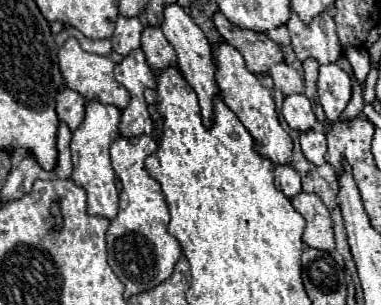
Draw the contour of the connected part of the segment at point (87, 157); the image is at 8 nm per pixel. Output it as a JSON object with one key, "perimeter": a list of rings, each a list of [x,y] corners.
{"perimeter":[[[91,100],[85,104],[85,120],[73,132],[73,140],[71,140],[71,156],[73,156],[71,180],[87,192],[87,212],[91,216],[101,216],[107,220],[113,220],[119,210],[115,172],[109,160],[109,146],[119,136],[119,120],[121,120],[121,110]]]}

